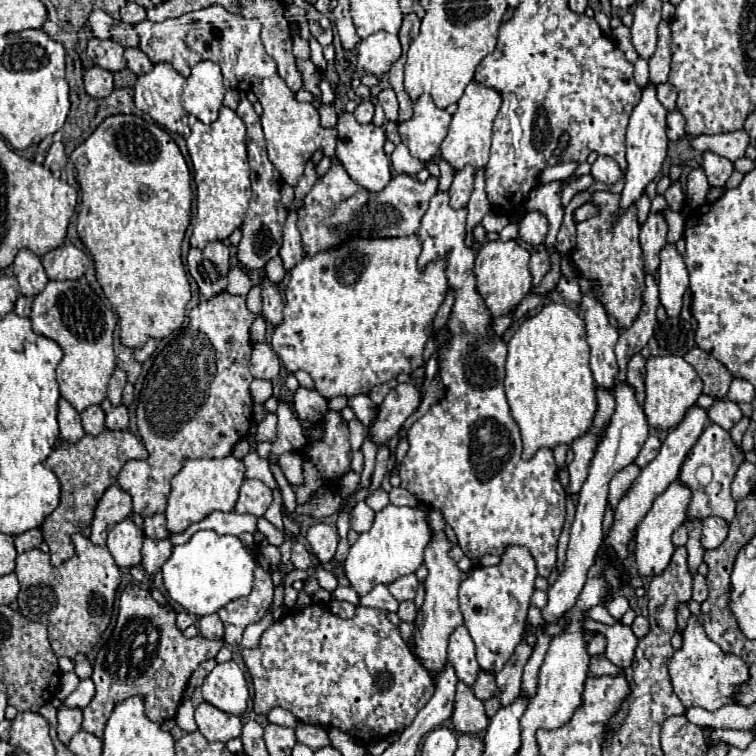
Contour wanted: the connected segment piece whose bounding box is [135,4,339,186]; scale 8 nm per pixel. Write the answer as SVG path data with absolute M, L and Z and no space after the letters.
M215 4L163 22L143 20L135 26L135 32L141 40L139 48L149 56L153 64L171 62L181 76L189 78L189 70L195 64L211 60L221 66L227 88L253 92L263 106L261 124L267 140L269 160L281 172L287 184L295 186L299 182L307 160L319 150L323 156L331 158L331 164L339 164L339 158L335 156L335 128L323 128L319 122L319 110L311 102L299 102L295 98L295 92L287 88L285 80L279 76L279 72L275 72L275 60L265 52L259 36L259 20L231 14L223 6Z

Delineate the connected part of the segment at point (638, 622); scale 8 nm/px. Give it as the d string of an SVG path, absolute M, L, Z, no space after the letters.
M637 616L635 622L631 624L631 630L637 638L643 638L647 632L649 632L649 620L645 616Z

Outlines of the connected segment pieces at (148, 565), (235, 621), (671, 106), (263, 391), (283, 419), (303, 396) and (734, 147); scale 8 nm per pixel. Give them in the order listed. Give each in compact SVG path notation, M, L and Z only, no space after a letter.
M145 538L145 544L143 544L143 568L149 572L149 574L155 574L157 570L161 570L161 566L169 560L171 556L171 550L173 550L173 544L167 538L163 540L151 540L151 538Z
M257 562L257 568L253 574L255 574L255 580L253 580L251 594L229 602L227 606L223 606L217 612L221 622L225 624L225 644L237 646L243 638L243 630L249 624L259 622L273 604L275 584L271 580L271 574L267 570L263 570L263 566L259 562Z
M667 82L667 84L659 84L659 86L657 86L657 100L663 104L663 108L665 108L667 112L675 110L675 100L677 100L675 88L673 88L669 82Z
M254 379L251 382L251 397L254 404L263 404L271 396L271 382L269 380Z
M279 402L277 406L277 438L273 440L273 448L271 448L271 456L277 460L283 452L291 452L291 450L301 450L307 444L305 432L295 416L295 412L289 408L287 402Z
M299 386L295 396L293 396L293 404L295 404L295 412L299 416L299 420L309 420L309 422L319 422L323 418L323 414L327 412L327 400L309 388Z
M745 130L729 132L729 134L715 134L715 136L697 136L689 138L691 146L699 152L715 152L731 162L745 156L745 148L749 146L749 136Z

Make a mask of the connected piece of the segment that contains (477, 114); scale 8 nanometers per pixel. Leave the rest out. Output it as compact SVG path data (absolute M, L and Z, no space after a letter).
M475 80L465 88L465 94L457 104L457 112L453 114L453 120L449 124L449 132L441 144L441 156L455 170L461 170L465 164L471 164L475 170L479 170L481 166L487 164L489 148L491 148L491 126L499 112L499 106L501 106L501 96L493 88L481 86Z

